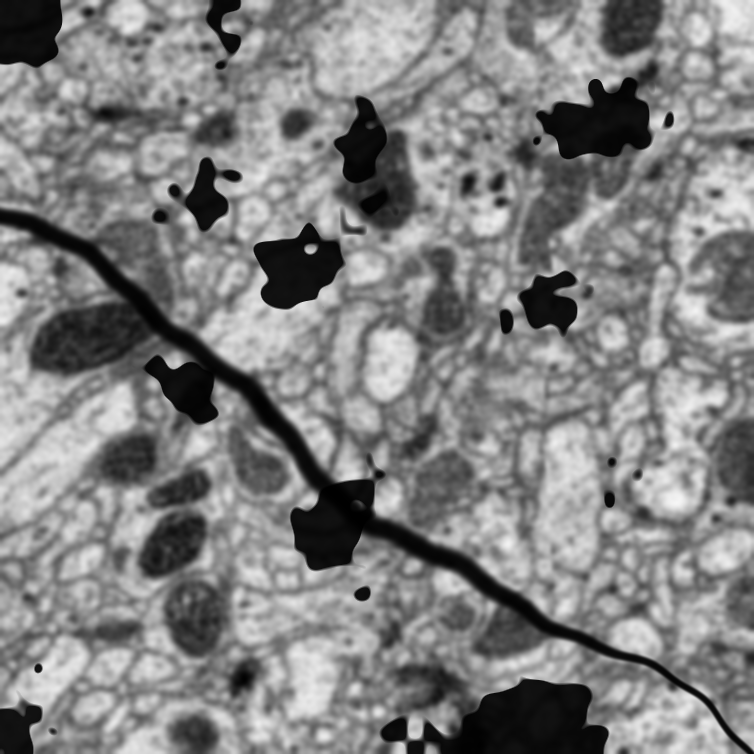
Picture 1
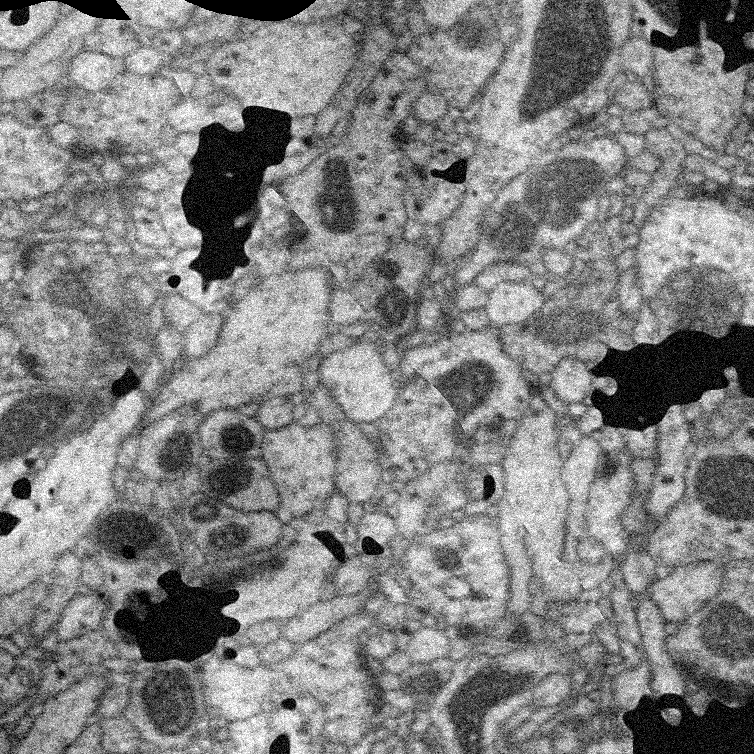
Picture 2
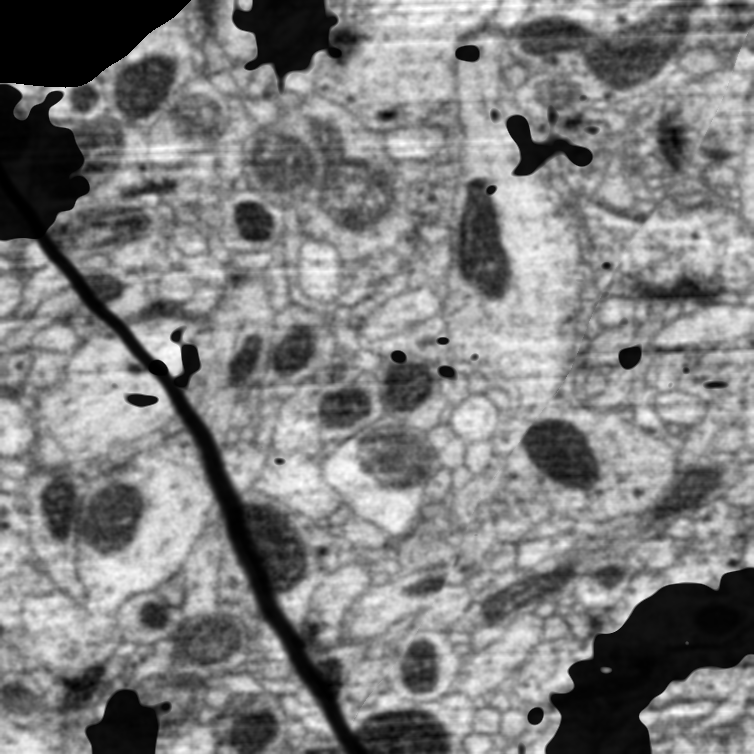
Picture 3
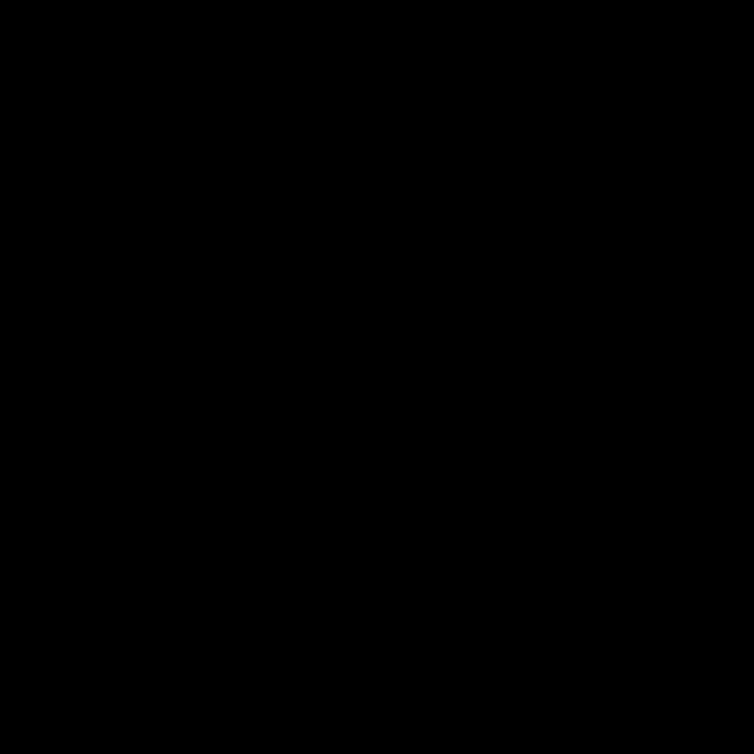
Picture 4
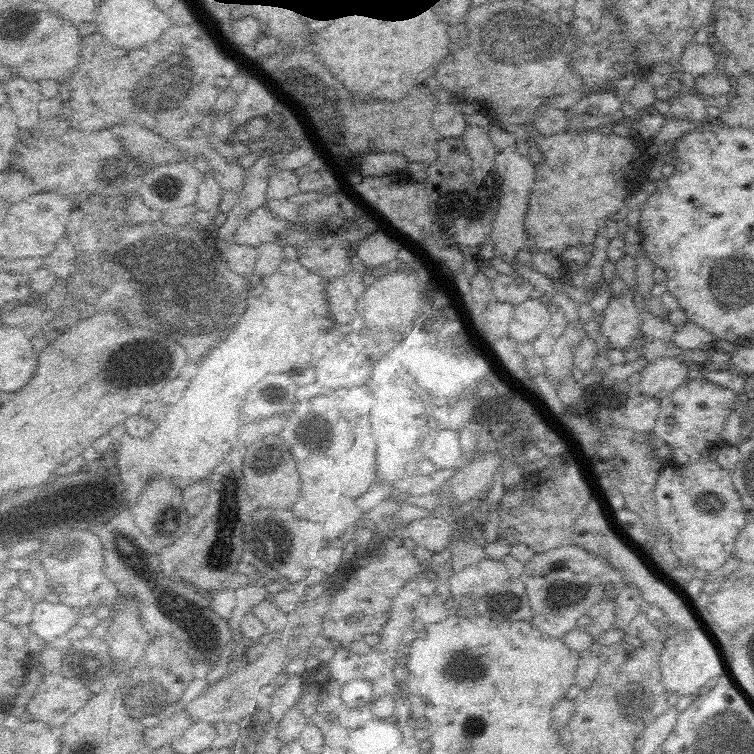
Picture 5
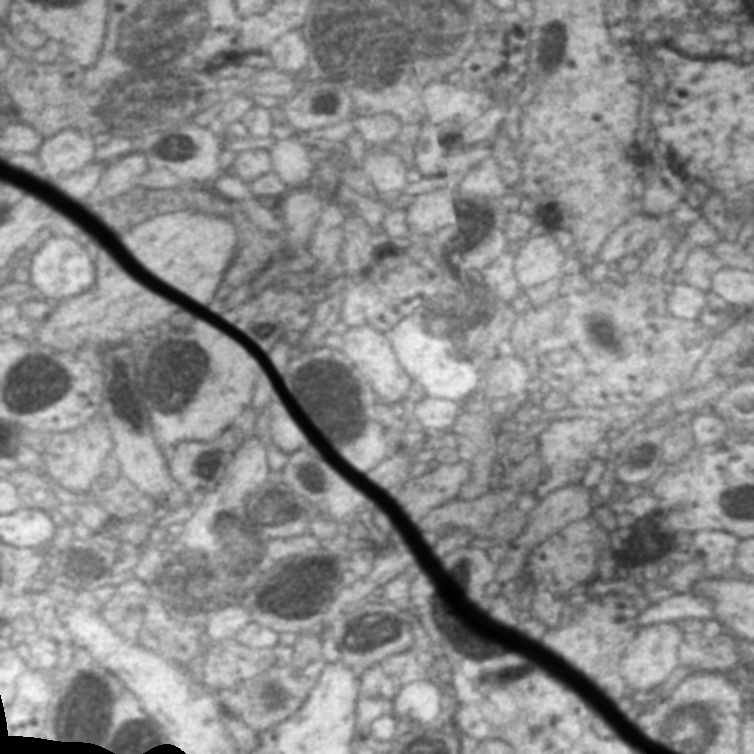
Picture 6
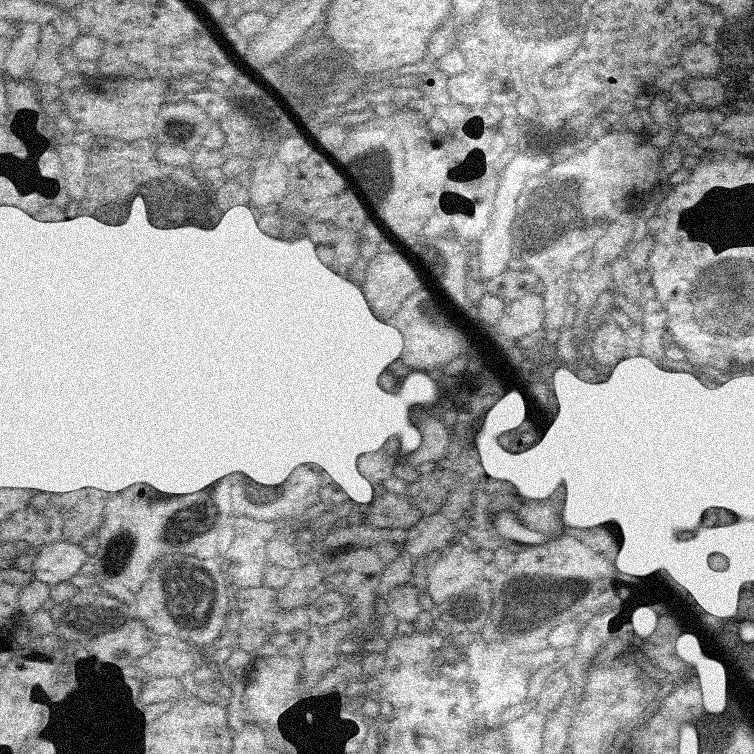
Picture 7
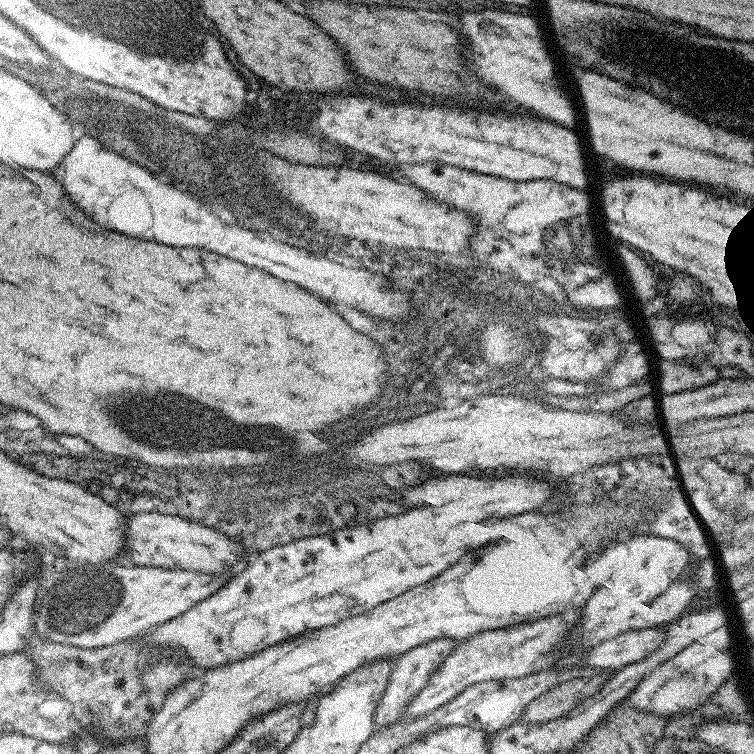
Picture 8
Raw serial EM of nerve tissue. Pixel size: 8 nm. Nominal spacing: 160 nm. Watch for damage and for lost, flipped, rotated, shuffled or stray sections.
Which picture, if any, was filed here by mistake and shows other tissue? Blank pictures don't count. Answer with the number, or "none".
8

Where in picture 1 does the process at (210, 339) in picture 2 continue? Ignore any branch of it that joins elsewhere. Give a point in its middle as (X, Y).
(236, 275)

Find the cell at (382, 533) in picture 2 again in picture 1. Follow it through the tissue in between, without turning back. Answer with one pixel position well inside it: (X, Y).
(388, 502)

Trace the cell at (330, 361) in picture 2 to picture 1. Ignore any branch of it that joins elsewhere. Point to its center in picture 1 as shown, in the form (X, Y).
(393, 357)

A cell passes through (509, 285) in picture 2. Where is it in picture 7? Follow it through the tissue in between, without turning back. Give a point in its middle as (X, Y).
(525, 316)

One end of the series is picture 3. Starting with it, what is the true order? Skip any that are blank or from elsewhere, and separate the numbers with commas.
3, 6, 5, 7, 1, 2

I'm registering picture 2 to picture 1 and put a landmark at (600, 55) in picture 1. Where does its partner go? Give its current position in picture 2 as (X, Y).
(548, 94)

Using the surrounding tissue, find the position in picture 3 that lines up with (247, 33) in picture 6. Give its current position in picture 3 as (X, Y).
(171, 159)

